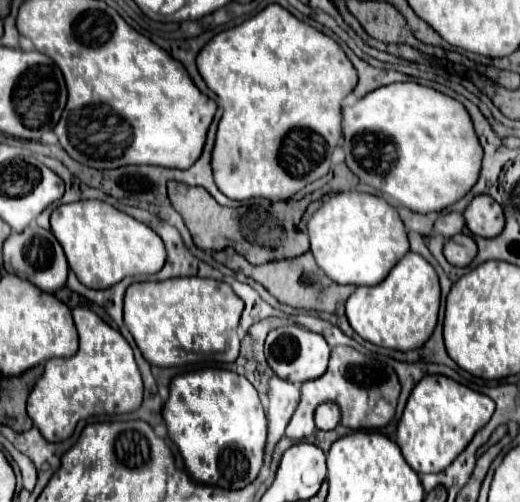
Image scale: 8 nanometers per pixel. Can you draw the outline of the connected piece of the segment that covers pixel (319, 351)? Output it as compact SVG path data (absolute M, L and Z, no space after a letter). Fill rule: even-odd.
M287 325L287 327L277 327L269 331L265 339L265 357L269 367L279 379L287 379L289 383L305 383L309 379L317 379L327 371L327 361L329 361L329 345L327 341L311 333L303 327L297 325Z

